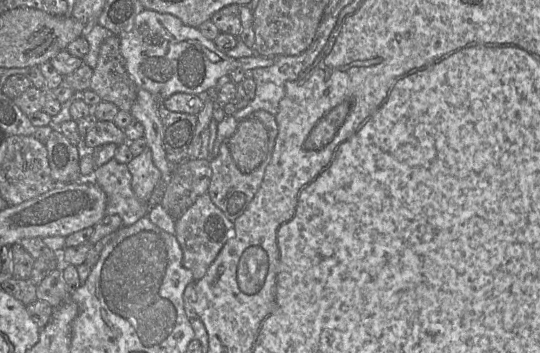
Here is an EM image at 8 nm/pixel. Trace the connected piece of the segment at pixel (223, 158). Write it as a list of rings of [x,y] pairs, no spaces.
[[[258,110],[253,112],[249,116],[261,121],[268,133],[268,149],[262,163],[250,173],[241,172],[231,156],[228,139],[225,139],[224,142],[221,144],[219,155],[210,161],[212,176],[207,194],[209,194],[211,201],[232,222],[234,222],[245,212],[252,199],[256,195],[257,191],[259,190],[264,178],[266,167],[271,161],[275,141],[278,135],[278,125],[274,115],[265,110]]]

